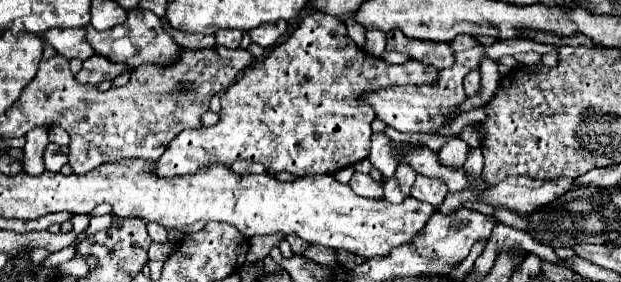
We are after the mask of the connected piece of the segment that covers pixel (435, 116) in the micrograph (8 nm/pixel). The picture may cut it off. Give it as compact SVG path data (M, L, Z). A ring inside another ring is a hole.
M474 46L466 52L458 52L458 54L454 54L454 64L446 70L440 70L438 84L434 84L434 86L394 86L394 88L386 88L380 92L370 92L370 94L366 94L366 102L374 106L376 116L382 122L386 122L388 126L392 126L400 132L434 134L438 128L442 128L444 124L448 124L452 120L450 108L454 104L460 104L466 98L462 80L470 70L480 66L482 58L484 58L484 46Z

